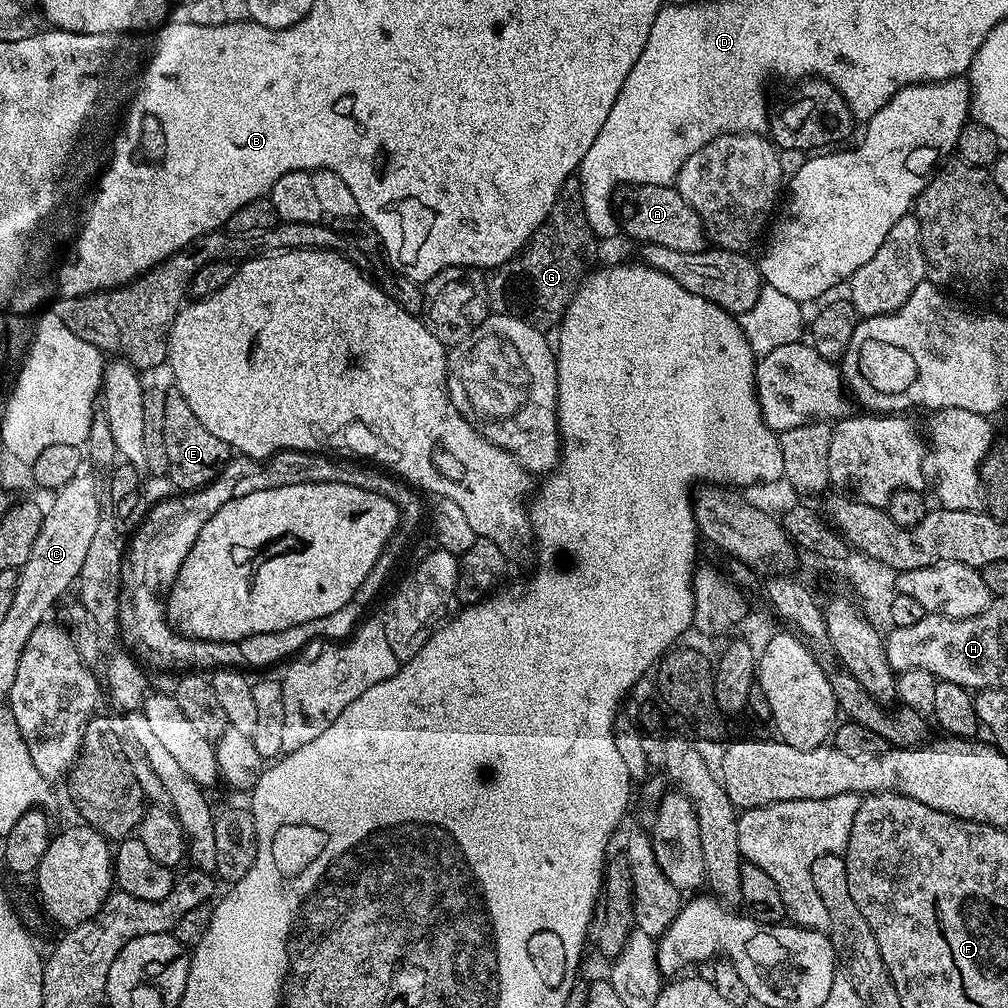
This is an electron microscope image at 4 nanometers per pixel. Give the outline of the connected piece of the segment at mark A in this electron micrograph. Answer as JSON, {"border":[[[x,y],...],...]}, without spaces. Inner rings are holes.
{"border":[[[634,184],[627,189],[624,197],[618,200],[618,228],[632,240],[640,240],[641,245],[657,244],[670,246],[670,250],[683,252],[702,252],[706,248],[704,221],[667,184]]]}

